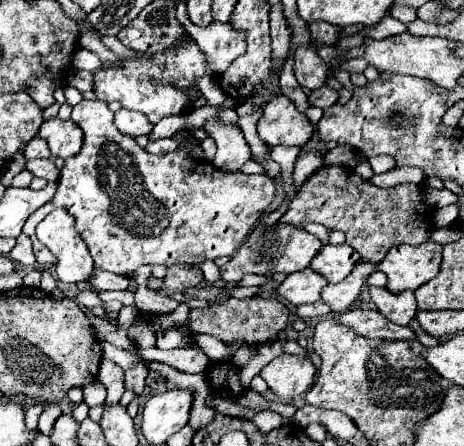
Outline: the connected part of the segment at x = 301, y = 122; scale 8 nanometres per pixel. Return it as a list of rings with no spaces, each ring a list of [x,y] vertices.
[[[284,94],[274,96],[258,120],[258,136],[270,146],[304,146],[312,132],[314,126],[306,114],[300,114],[294,102]]]

